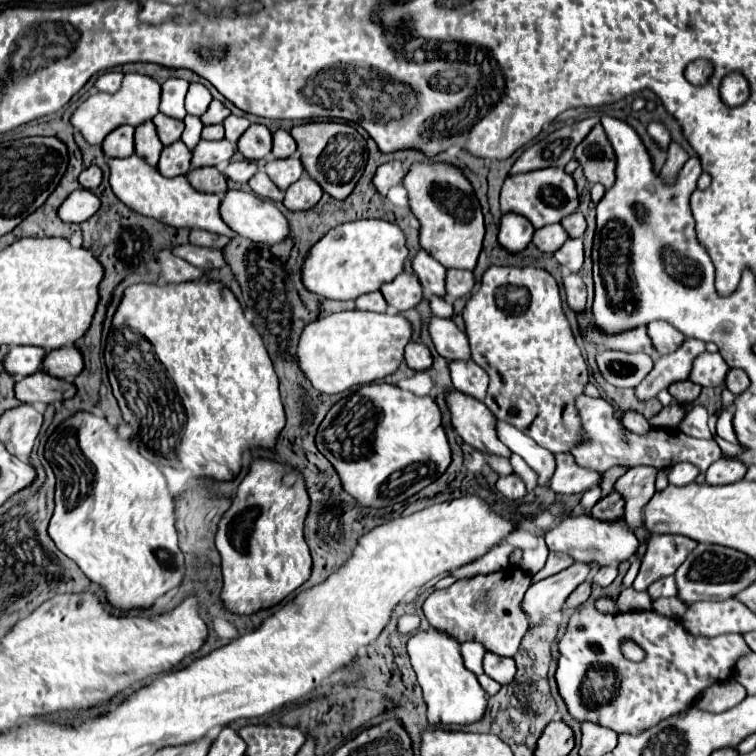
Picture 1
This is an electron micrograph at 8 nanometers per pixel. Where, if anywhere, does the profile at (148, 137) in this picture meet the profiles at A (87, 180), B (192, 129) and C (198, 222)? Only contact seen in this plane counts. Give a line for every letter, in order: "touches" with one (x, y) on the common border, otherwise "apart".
A: apart
B: apart
C: touches (144, 159)

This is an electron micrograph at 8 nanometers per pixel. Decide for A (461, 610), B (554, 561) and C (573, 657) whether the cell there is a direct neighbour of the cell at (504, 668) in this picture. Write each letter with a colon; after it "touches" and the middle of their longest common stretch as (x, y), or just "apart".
A: touches (499, 654)
B: apart
C: apart

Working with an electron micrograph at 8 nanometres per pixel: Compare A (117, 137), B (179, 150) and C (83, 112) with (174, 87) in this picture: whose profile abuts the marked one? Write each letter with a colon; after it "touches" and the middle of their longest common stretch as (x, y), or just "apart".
A: apart
B: apart
C: touches (159, 98)

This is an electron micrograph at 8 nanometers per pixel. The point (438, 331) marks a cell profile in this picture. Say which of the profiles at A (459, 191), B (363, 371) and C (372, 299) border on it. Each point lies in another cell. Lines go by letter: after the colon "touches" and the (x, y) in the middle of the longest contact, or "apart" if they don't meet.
A: apart
B: apart
C: apart

